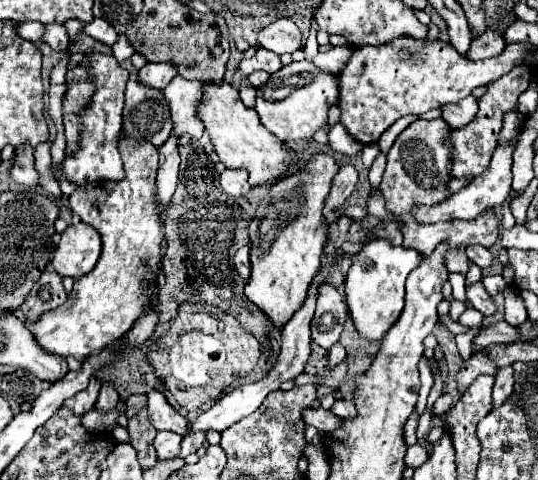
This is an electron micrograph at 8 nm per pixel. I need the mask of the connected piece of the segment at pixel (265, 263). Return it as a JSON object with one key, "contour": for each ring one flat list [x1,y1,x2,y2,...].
{"contour":[[315,153,303,169,279,179,271,187,269,195,257,207,255,219,249,227,251,279,247,281,245,295,249,301,257,303,277,327,283,327,303,305,307,289,321,267,321,255,329,231,323,209,337,171,339,165,331,155]]}

